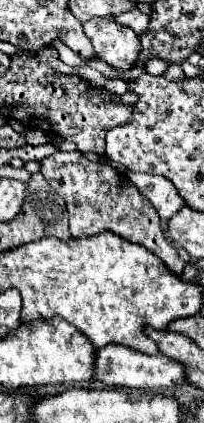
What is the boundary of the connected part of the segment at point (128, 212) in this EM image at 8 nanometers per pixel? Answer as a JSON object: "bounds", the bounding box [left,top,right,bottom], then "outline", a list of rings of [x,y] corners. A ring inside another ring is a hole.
{"bounds":[42,152,184,272],"outline":[[[54,152],[42,160],[42,174],[48,184],[66,200],[72,238],[88,238],[108,230],[120,238],[148,248],[166,264],[166,268],[170,268],[170,272],[184,272],[184,262],[176,248],[166,242],[154,206],[150,206],[150,202],[146,202],[148,198],[144,198],[138,188],[110,164],[88,162],[80,152]]]}

